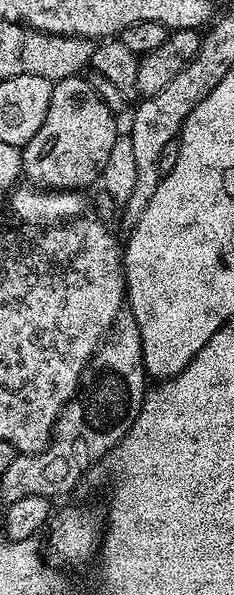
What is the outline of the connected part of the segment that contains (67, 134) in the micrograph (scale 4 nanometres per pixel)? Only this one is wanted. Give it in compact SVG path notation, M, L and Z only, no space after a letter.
M76 76L55 83L55 87L53 88L53 100L49 100L49 112L45 112L45 120L41 124L41 128L37 128L37 136L33 136L33 140L29 140L21 148L21 170L30 185L40 188L50 188L52 190L78 191L80 188L83 188L79 186L87 186L90 182L97 181L98 178L100 181L101 175L106 171L107 165L109 164L109 151L113 149L113 144L117 137L117 131L115 131L115 114L107 107L106 100L95 91L94 84L86 82L85 79L86 77Z

